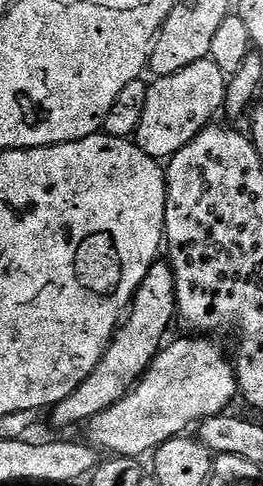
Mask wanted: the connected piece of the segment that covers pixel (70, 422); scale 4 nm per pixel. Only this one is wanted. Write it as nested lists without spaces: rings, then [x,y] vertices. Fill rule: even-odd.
[[[155,261],[134,294],[128,314],[114,332],[114,340],[108,345],[104,357],[100,357],[100,365],[96,365],[92,374],[52,409],[55,425],[74,427],[77,423],[89,424],[92,417],[104,413],[104,409],[112,409],[112,405],[123,399],[144,378],[146,370],[167,342],[166,330],[170,322],[175,322],[177,309],[176,281],[169,262]]]

